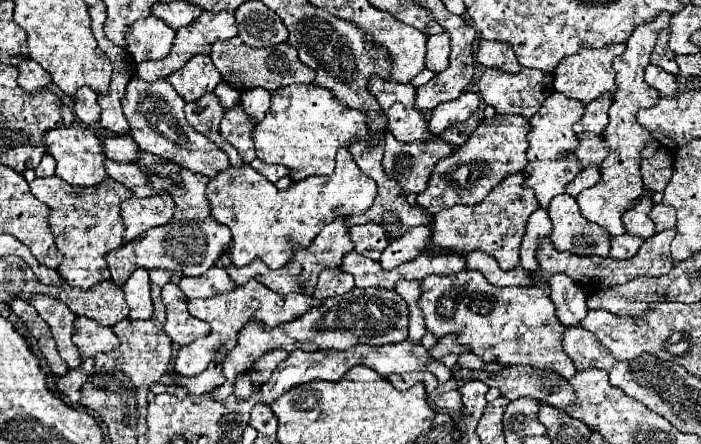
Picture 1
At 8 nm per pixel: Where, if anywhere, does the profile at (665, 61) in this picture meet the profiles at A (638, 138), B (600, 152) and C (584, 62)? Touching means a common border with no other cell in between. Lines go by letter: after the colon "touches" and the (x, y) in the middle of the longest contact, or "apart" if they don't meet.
A: touches (655, 43)
B: apart
C: apart

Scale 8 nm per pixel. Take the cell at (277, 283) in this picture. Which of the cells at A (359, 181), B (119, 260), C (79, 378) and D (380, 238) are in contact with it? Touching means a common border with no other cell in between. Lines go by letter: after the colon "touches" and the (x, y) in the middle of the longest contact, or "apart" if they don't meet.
A: touches (291, 254)
B: touches (220, 255)
C: apart
D: touches (351, 239)

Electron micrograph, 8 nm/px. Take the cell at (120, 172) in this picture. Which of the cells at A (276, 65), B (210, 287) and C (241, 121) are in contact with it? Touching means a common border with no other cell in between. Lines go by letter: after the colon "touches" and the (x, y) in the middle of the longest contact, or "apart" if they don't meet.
A: apart
B: apart
C: apart

